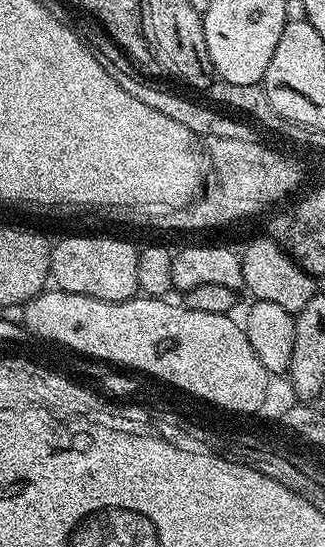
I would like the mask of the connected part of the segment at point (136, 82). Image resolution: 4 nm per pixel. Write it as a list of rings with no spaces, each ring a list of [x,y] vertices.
[[[100,37],[94,43],[91,43],[93,56],[99,61],[99,65],[103,65],[103,69],[107,69],[107,73],[111,77],[115,77],[115,81],[119,81],[119,85],[123,85],[123,89],[127,89],[127,93],[131,93],[131,97],[139,97],[139,101],[143,101],[143,105],[151,105],[151,109],[159,109],[159,113],[163,113],[163,117],[171,117],[171,121],[179,121],[179,125],[187,125],[187,129],[191,129],[191,133],[198,137],[208,137],[209,139],[222,139],[223,137],[236,137],[238,141],[251,141],[255,137],[255,131],[248,127],[248,122],[240,123],[232,114],[226,113],[224,110],[218,109],[216,106],[208,105],[204,107],[201,103],[196,103],[193,99],[188,99],[185,95],[176,95],[173,91],[164,91],[161,87],[148,87],[141,79],[136,79],[123,64],[117,60],[119,51],[116,46],[108,38]]]

